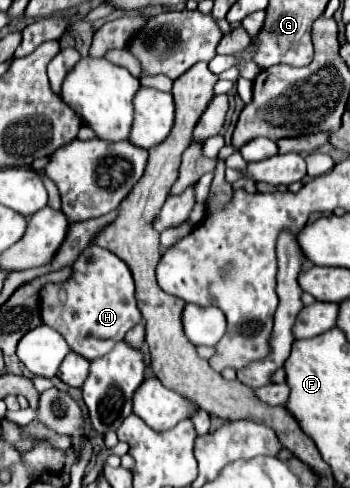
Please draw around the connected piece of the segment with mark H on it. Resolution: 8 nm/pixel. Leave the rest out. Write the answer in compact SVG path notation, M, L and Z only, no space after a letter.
M88 245L70 265L72 275L64 283L46 283L38 291L40 317L44 325L56 329L70 349L86 359L106 355L114 343L142 321L134 299L134 279L128 265L112 251Z

